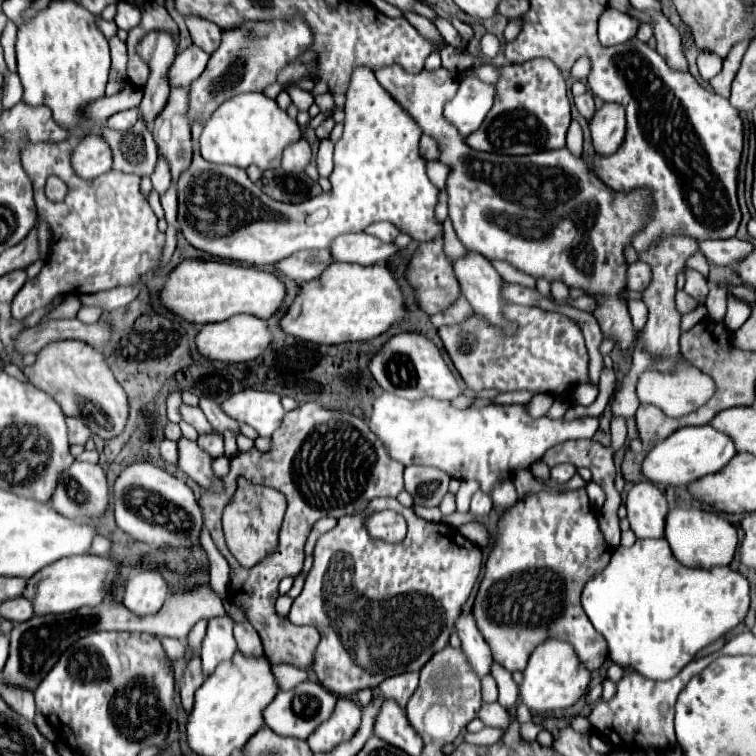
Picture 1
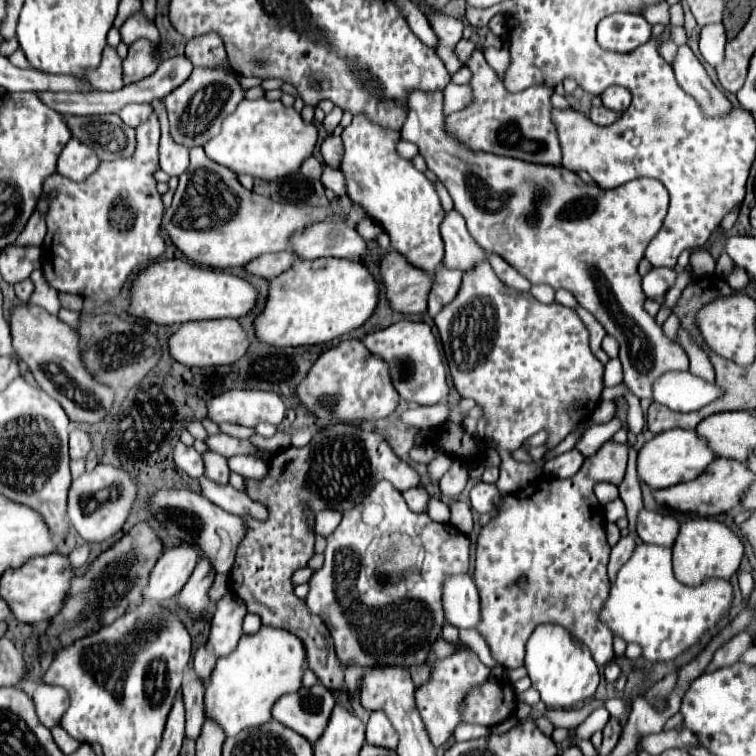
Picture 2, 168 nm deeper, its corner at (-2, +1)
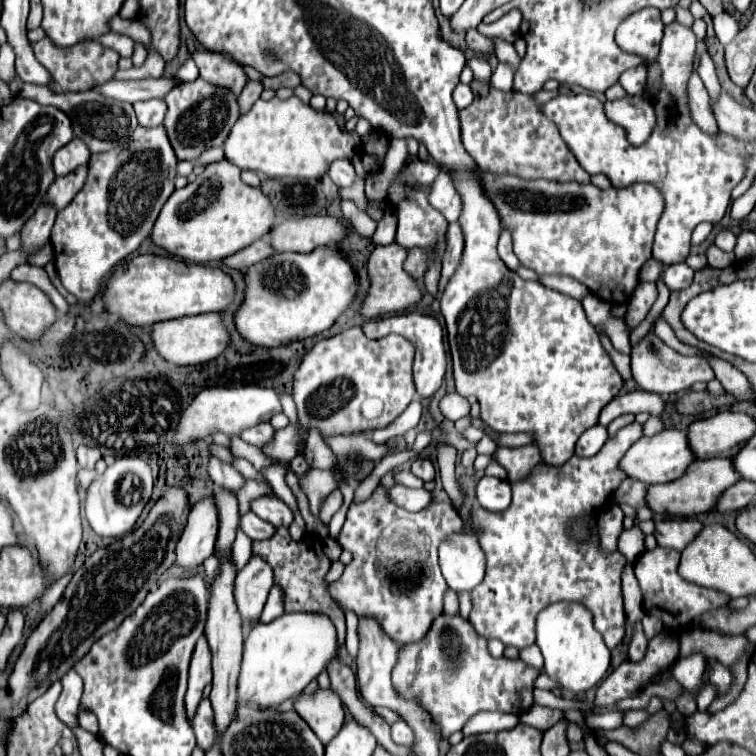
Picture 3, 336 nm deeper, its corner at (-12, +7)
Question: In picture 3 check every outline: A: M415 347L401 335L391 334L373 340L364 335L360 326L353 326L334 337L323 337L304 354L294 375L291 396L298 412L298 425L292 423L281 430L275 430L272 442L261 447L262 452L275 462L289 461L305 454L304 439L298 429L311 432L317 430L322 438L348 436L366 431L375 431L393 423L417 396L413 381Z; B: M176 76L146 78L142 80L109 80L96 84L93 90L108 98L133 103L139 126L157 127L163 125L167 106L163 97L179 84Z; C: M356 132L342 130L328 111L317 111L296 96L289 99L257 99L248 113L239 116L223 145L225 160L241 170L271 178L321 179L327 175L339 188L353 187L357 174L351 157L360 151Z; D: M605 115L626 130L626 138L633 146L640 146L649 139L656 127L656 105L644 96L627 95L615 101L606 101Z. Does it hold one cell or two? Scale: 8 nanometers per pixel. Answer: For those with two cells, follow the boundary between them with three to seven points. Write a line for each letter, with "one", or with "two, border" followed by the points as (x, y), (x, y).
A: one
B: two, border (162, 99), (157, 97), (148, 98), (133, 104)
C: two, border (350, 160), (347, 158), (334, 160), (329, 165), (326, 174)
D: one

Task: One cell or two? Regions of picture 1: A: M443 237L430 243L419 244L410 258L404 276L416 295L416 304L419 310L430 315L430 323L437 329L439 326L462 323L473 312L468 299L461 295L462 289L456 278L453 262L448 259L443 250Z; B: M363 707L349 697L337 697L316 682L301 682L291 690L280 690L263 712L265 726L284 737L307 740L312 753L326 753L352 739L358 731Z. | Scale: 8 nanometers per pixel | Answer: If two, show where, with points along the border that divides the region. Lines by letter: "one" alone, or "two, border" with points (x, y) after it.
A: two, border (460, 295), (444, 309), (430, 315)
B: two, border (338, 697), (329, 716), (307, 739)

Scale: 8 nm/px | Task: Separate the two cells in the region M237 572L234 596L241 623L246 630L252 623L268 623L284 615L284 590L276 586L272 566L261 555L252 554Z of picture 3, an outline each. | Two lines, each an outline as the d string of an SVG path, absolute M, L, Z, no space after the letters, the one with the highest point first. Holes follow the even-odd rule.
M252 554L249 560L237 572L234 588L237 610L245 630L258 622L269 591L275 584L272 566L261 555Z
M274 584L271 587L271 591L269 591L268 598L258 621L268 623L270 621L275 621L278 617L284 615L284 597L284 590L281 590L281 587Z

